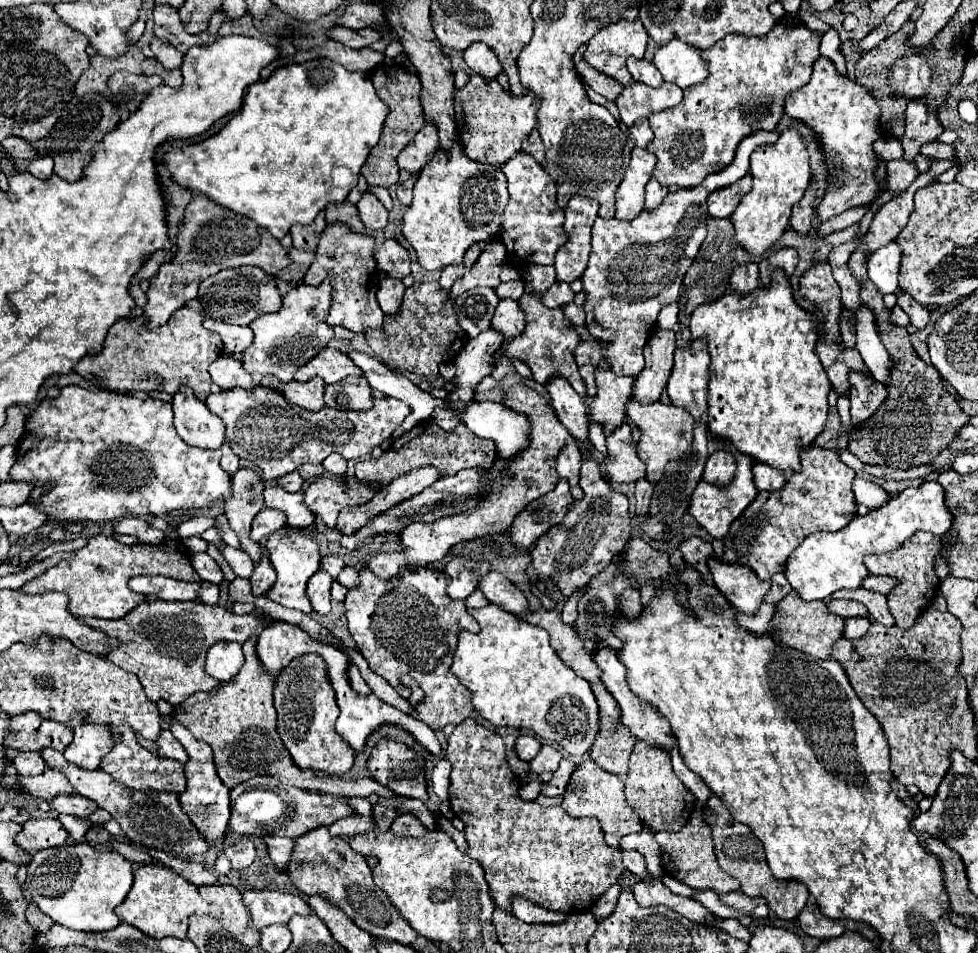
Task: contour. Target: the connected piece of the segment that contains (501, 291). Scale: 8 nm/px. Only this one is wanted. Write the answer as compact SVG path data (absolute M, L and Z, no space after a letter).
M513 280L513 282L503 282L495 288L495 294L499 300L511 298L511 300L519 300L523 296L523 282L521 280Z

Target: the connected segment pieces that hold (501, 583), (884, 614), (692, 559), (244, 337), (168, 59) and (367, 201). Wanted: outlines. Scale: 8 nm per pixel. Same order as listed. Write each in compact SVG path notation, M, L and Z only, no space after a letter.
M491 570L485 576L481 576L479 590L485 594L485 598L491 604L497 604L505 612L519 614L527 608L527 600L523 596L523 592L513 582L509 582L507 576L503 576L499 572Z
M857 588L857 590L837 590L831 598L849 598L849 600L857 600L863 602L869 610L869 616L873 622L879 622L883 626L893 626L895 618L889 612L887 606L887 598L879 592L871 592L865 588Z
M693 536L693 538L687 538L681 546L679 546L681 554L683 554L683 560L689 562L697 572L701 572L703 576L709 576L709 568L707 568L707 558L713 556L713 548L709 542Z
M203 320L203 326L211 332L217 332L223 340L223 348L229 350L231 354L241 354L245 352L251 342L253 342L253 332L249 326L231 326L225 322L217 322L217 320Z
M155 38L153 44L151 44L151 50L155 52L155 58L163 64L163 68L167 70L173 70L173 68L179 68L181 62L183 62L183 54L179 50L175 50L167 40L161 40L161 38Z
M367 192L363 194L361 202L357 204L359 210L359 220L363 222L363 226L373 232L373 230L381 230L387 226L387 210L385 206L377 200L375 194Z

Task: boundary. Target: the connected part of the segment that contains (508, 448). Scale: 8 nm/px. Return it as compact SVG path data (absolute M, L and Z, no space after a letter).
M471 402L465 410L465 426L477 436L493 440L501 458L511 458L529 444L529 420L505 410L499 402Z

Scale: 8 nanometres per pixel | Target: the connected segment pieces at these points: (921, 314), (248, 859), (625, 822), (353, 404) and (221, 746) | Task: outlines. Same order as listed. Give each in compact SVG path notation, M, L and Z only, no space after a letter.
M897 292L897 298L899 298L899 306L905 310L905 314L911 318L911 324L917 328L917 330L923 330L927 328L929 324L929 310L921 304L917 304L913 298L909 298L907 294L899 294Z
M243 838L243 840L237 840L233 846L229 846L225 852L223 852L229 860L231 860L231 866L235 870L241 870L241 868L247 868L251 866L251 862L255 860L255 844L253 840L249 838Z
M591 758L583 760L575 766L575 772L571 774L571 780L565 788L561 808L573 818L581 818L581 816L597 818L599 824L601 824L601 830L605 834L605 842L613 848L619 848L619 840L623 836L643 830L641 820L637 818L637 814L633 814L633 810L629 810L629 806L625 806L621 778L601 770Z
M345 378L325 386L325 404L337 410L369 410L373 406L373 396L367 378Z
M251 638L249 644L243 644L245 664L231 682L219 684L209 692L197 692L175 708L175 718L179 724L189 728L189 732L197 740L211 746L215 745L213 758L221 782L229 790L233 790L235 786L243 784L249 778L267 774L281 780L287 786L335 794L335 796L339 794L345 798L369 798L371 794L379 794L381 798L397 798L393 790L381 786L373 778L343 780L343 778L317 776L311 770L297 770L297 766L289 762L289 752L285 750L275 726L277 722L275 706L273 706L275 682L271 678L265 678L265 674L261 674L261 662L257 662L255 644L257 638Z

